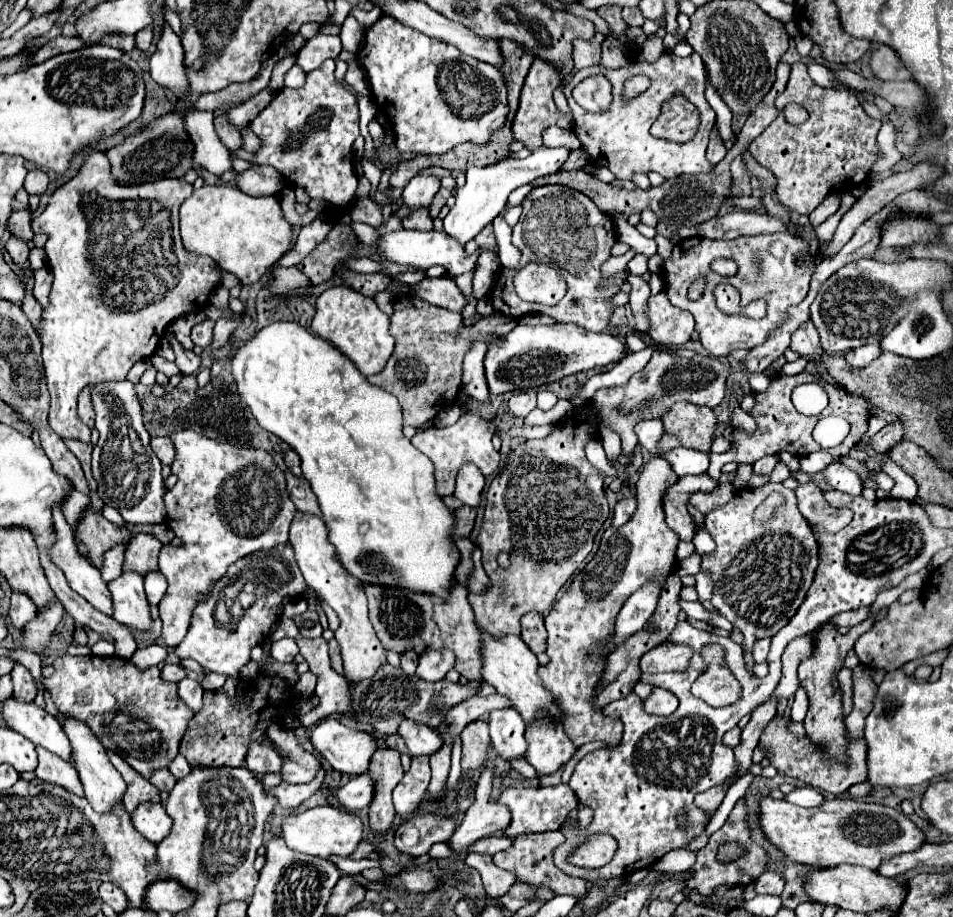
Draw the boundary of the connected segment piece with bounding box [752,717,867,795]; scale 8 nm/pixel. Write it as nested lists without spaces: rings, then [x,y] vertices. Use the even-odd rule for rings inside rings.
[[[783,717],[783,719],[773,719],[765,731],[761,733],[761,739],[759,739],[759,749],[754,750],[752,761],[753,763],[761,763],[763,757],[771,759],[771,765],[777,769],[777,771],[783,771],[787,777],[793,777],[793,779],[799,779],[801,783],[809,785],[809,787],[815,787],[815,789],[821,789],[825,793],[833,793],[833,795],[841,795],[847,791],[847,787],[855,785],[855,783],[861,783],[867,779],[867,765],[865,765],[865,741],[851,741],[849,739],[849,763],[843,767],[843,765],[837,765],[837,763],[831,763],[821,751],[817,751],[815,745],[811,745],[811,741],[805,737],[805,739],[797,739],[795,735],[791,735],[787,731],[787,721],[789,717]]]

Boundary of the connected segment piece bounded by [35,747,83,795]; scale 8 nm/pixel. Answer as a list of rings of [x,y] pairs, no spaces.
[[[37,747],[37,755],[39,755],[39,765],[35,769],[35,775],[41,781],[57,783],[57,785],[73,791],[75,795],[83,795],[83,785],[77,777],[75,767],[69,761],[61,759],[59,755],[53,755],[51,751],[47,751],[43,747]]]

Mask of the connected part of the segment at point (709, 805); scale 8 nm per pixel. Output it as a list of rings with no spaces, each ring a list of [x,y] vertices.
[[[723,783],[723,787],[711,787],[709,791],[703,791],[703,793],[697,793],[695,795],[695,805],[701,807],[705,811],[705,815],[713,815],[715,809],[721,805],[725,793],[729,791],[729,785]]]

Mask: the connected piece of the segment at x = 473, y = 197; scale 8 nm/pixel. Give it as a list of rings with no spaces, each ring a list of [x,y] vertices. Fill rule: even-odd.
[[[541,147],[537,151],[533,151],[529,157],[517,161],[517,159],[505,159],[501,163],[489,165],[489,167],[471,167],[467,169],[467,183],[457,191],[455,195],[455,205],[453,209],[447,213],[445,221],[445,233],[449,233],[453,239],[457,239],[461,245],[465,245],[467,241],[475,239],[475,235],[489,225],[505,207],[505,201],[509,197],[509,193],[525,183],[531,183],[533,179],[541,177],[541,175],[549,175],[549,173],[557,173],[561,169],[561,165],[565,163],[569,155],[569,149],[565,147]]]

